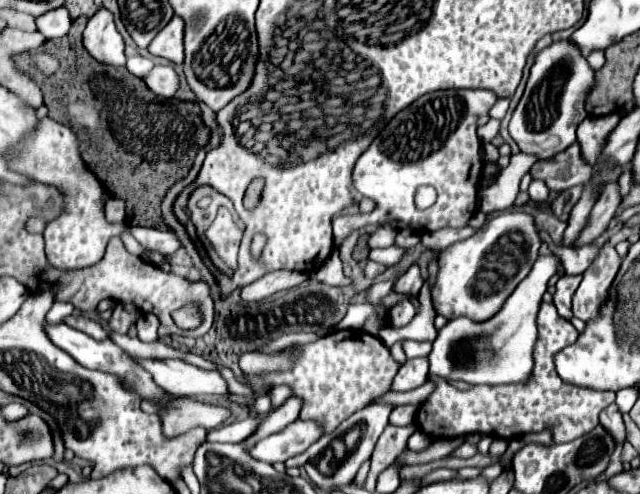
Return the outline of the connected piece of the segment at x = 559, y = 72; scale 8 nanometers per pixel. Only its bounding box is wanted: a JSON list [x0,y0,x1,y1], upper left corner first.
[509,40,595,160]

